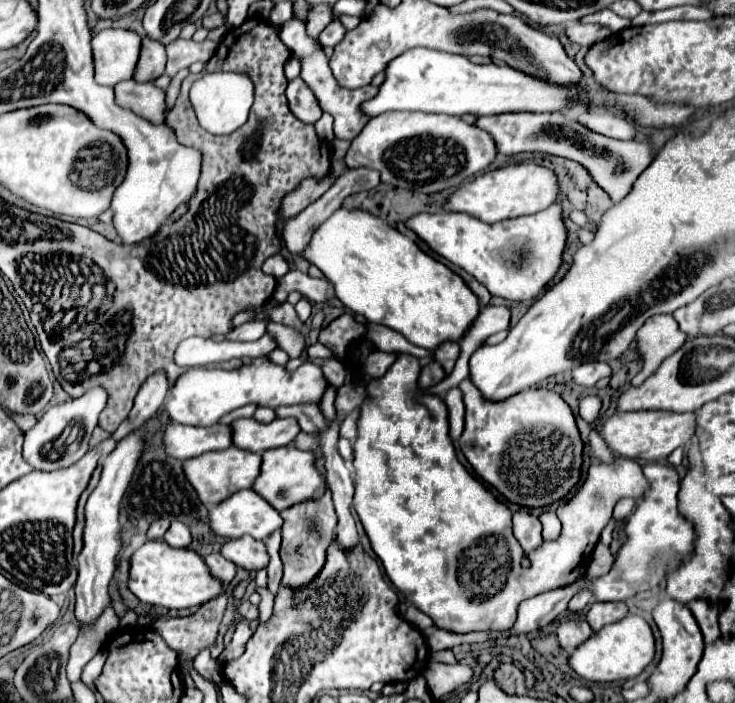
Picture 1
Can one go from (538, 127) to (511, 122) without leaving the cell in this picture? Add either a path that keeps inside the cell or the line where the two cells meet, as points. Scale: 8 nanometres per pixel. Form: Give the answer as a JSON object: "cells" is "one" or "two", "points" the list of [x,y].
{"cells":"one","points":[[524,123]]}

